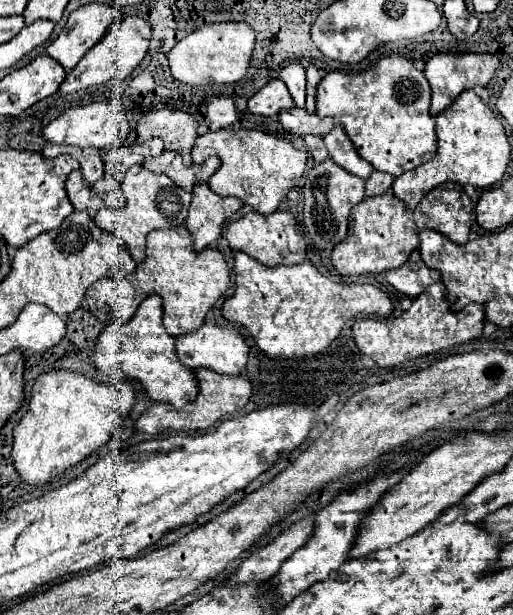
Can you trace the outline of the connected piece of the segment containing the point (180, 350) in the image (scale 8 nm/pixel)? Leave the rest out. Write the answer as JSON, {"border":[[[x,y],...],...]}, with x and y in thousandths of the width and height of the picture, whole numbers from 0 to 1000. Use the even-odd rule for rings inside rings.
{"border":[[[398,525],[390,535],[343,548],[343,574],[351,587],[370,600],[405,597],[417,600],[421,607],[444,607],[444,610],[468,607],[483,587],[483,561],[480,551],[468,545],[468,538],[460,538],[456,532],[429,532],[421,525]]]}

